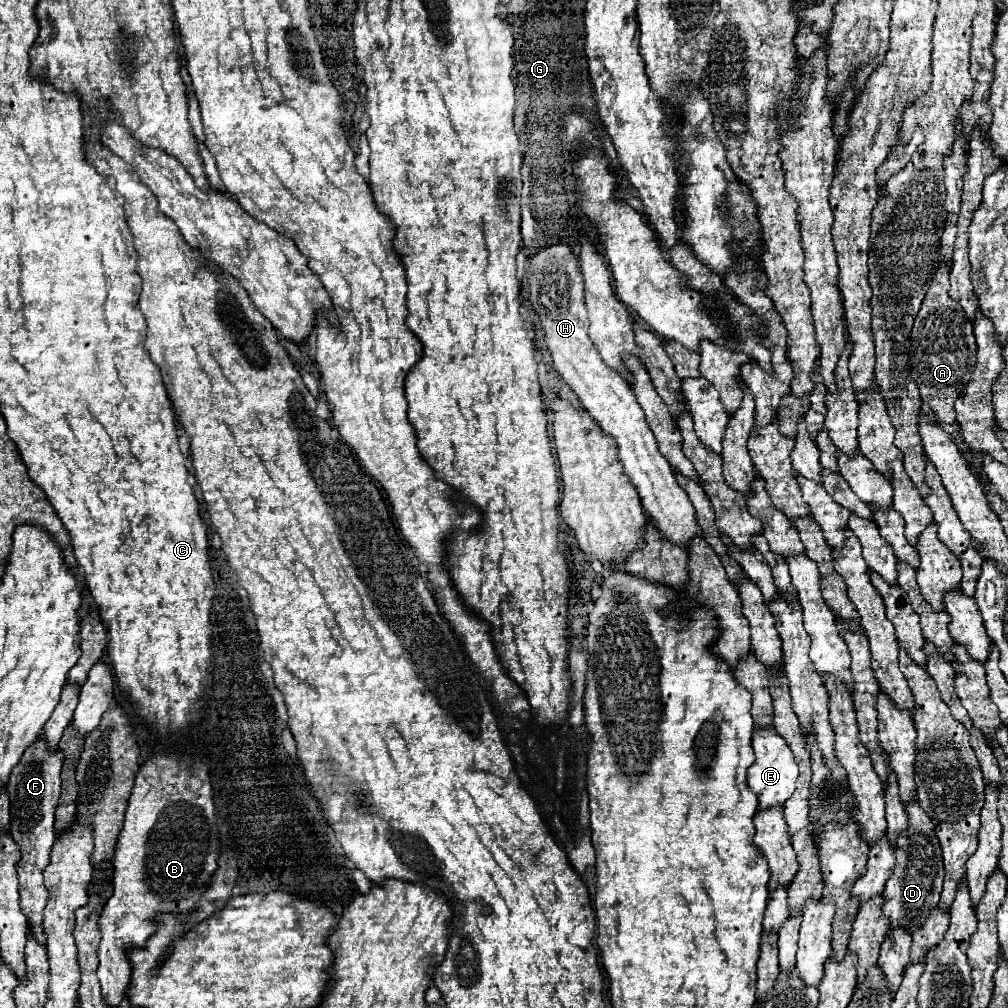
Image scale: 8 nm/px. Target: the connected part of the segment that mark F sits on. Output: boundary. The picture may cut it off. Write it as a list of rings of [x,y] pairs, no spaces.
[[[38,739],[22,755],[20,763],[16,765],[16,769],[12,771],[10,781],[8,781],[10,815],[12,815],[10,835],[22,853],[22,859],[16,863],[18,877],[20,877],[20,907],[22,907],[24,915],[28,917],[34,939],[42,945],[46,945],[46,935],[42,931],[42,911],[48,903],[48,889],[42,883],[42,873],[44,873],[46,865],[50,863],[50,849],[56,841],[54,809],[56,809],[58,797],[60,797],[60,767],[62,767],[62,755],[60,753],[50,755],[46,751],[46,745]]]

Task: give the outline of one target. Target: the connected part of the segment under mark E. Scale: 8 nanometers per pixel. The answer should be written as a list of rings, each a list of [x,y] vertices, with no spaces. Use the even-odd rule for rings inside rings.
[[[756,729],[752,735],[752,749],[756,755],[756,761],[748,769],[748,787],[758,797],[758,809],[768,811],[772,807],[782,807],[796,789],[796,777],[798,777],[798,765],[794,763],[794,755],[786,741],[770,729]]]

